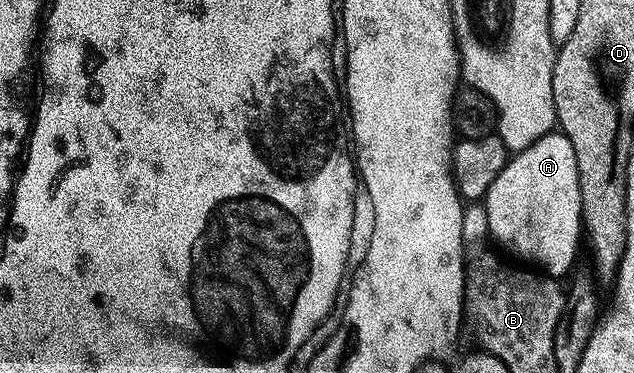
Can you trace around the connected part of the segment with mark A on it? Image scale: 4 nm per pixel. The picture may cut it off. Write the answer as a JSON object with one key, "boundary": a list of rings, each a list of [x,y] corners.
{"boundary":[[[553,130],[547,136],[538,138],[538,142],[534,142],[526,150],[515,153],[498,174],[498,178],[490,182],[482,206],[488,219],[488,236],[496,239],[506,251],[513,252],[517,261],[525,260],[520,262],[535,266],[541,273],[553,278],[564,278],[564,275],[567,277],[573,271],[572,263],[575,262],[580,248],[582,252],[584,203],[578,182],[578,162],[574,158],[574,146],[563,132]]]}

